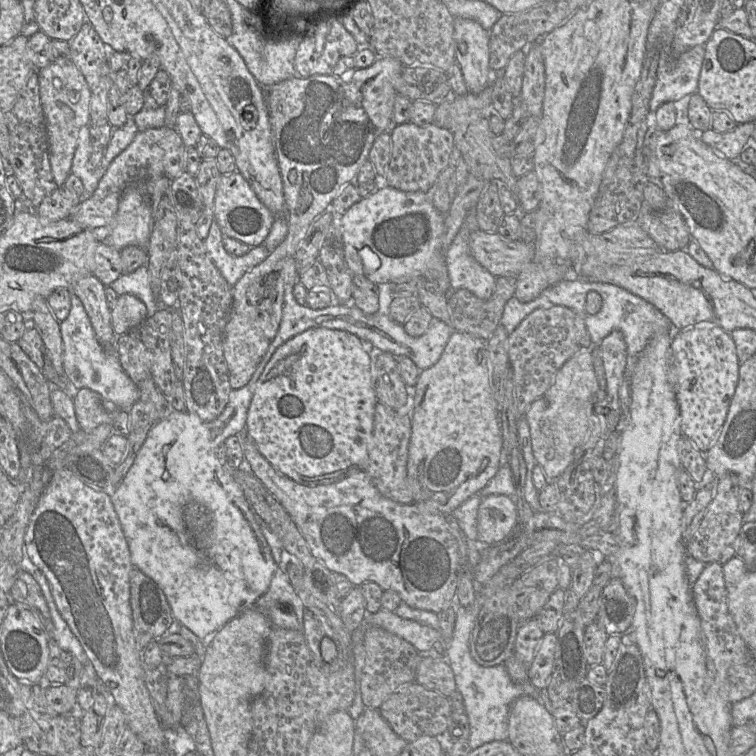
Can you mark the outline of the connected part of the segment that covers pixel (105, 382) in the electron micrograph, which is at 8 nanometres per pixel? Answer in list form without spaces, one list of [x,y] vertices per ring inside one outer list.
[[[70,292],[70,299],[71,299],[71,308],[69,311],[69,315],[67,318],[63,321],[60,322],[60,333],[61,333],[61,338],[62,338],[62,344],[63,344],[63,368],[64,368],[64,376],[65,378],[77,389],[82,389],[82,388],[88,388],[90,390],[93,390],[97,392],[107,403],[110,403],[113,405],[115,408],[118,408],[120,410],[129,410],[134,403],[136,403],[139,400],[140,397],[140,392],[138,389],[138,386],[131,380],[131,378],[127,375],[127,373],[124,371],[120,364],[119,360],[119,354],[117,352],[117,340],[116,340],[116,347],[113,350],[105,350],[105,348],[99,343],[95,332],[92,328],[90,319],[84,309],[84,306],[79,299],[73,292]]]

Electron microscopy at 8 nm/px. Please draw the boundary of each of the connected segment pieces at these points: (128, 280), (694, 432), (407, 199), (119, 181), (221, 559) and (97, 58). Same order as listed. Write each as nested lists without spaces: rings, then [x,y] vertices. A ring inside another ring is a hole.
[[[142,265],[133,272],[123,273],[109,286],[118,295],[130,294],[142,300],[146,305],[147,317],[153,316],[161,306],[151,290],[147,265]]]
[[[702,322],[674,331],[670,350],[675,358],[677,382],[674,388],[679,410],[680,430],[684,437],[705,454],[721,430],[735,393],[739,360],[731,334],[712,322]]]
[[[387,186],[377,189],[367,197],[361,198],[342,216],[338,217],[340,217],[342,225],[345,260],[353,274],[364,275],[376,284],[411,280],[411,278],[426,278],[431,282],[437,283],[441,290],[447,293],[448,297],[448,292],[451,289],[446,257],[442,247],[445,215],[438,212],[433,206],[426,192],[405,192]],[[364,247],[372,249],[380,258],[379,268],[372,273],[367,273],[362,263],[360,250]]]
[[[163,126],[139,131],[133,141],[111,162],[93,194],[87,199],[81,199],[67,219],[89,229],[110,227],[127,185],[159,177],[167,177],[172,181],[184,171],[185,145],[175,128]]]
[[[262,359],[258,364],[247,385],[240,389],[232,389],[228,403],[217,419],[211,422],[202,421],[195,413],[188,411],[173,411],[157,421],[148,432],[148,435],[139,449],[137,456],[125,477],[111,493],[111,502],[118,516],[123,533],[127,540],[131,563],[134,568],[152,579],[165,594],[176,622],[191,630],[204,643],[231,619],[253,607],[255,602],[268,589],[271,579],[281,562],[281,550],[284,548],[277,535],[266,525],[259,526],[255,514],[250,508],[243,490],[235,481],[232,471],[224,467],[217,458],[217,450],[225,440],[234,435],[245,432],[248,409],[256,388],[256,384],[267,363]]]
[[[84,22],[79,32],[68,41],[70,60],[77,66],[83,74],[85,81],[90,89],[94,90],[103,74],[103,67],[109,64],[109,52],[113,49],[100,39],[96,30],[90,22]]]

